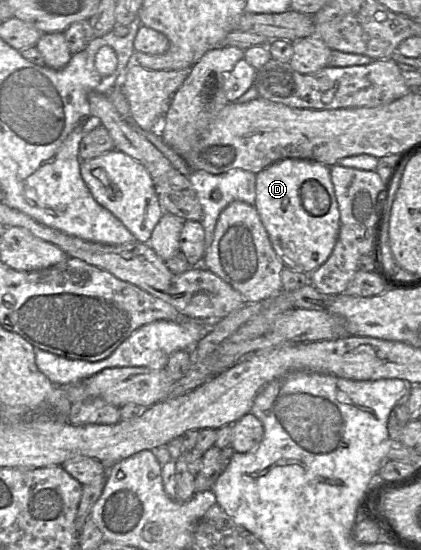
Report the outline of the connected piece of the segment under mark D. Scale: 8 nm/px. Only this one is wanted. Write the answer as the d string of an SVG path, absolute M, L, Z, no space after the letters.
M282 159L258 172L255 185L255 208L284 267L312 273L331 255L340 229L330 167L314 160Z

